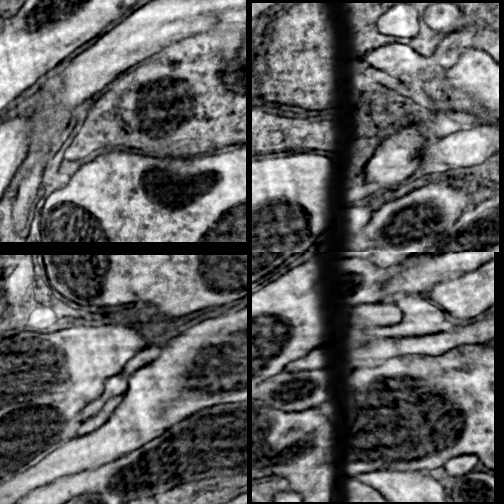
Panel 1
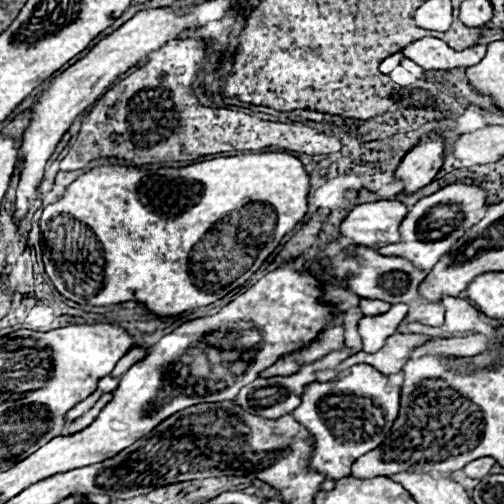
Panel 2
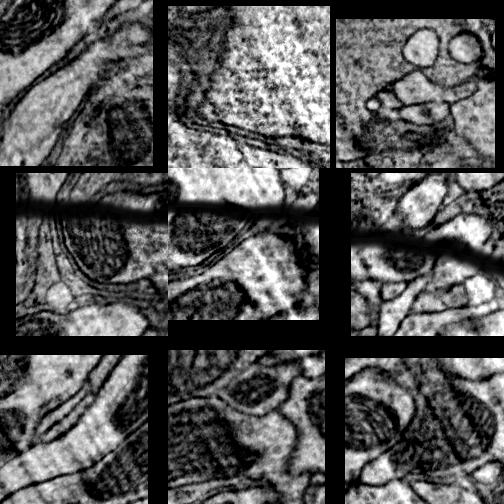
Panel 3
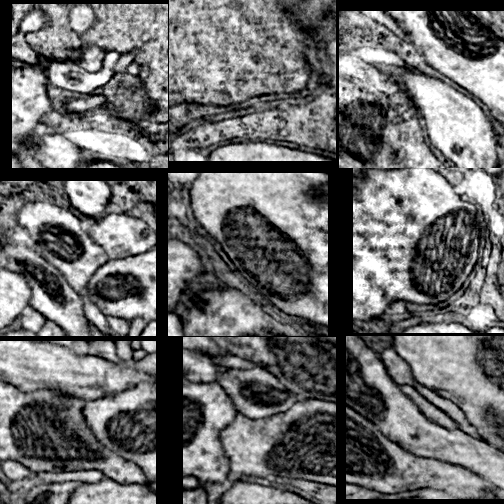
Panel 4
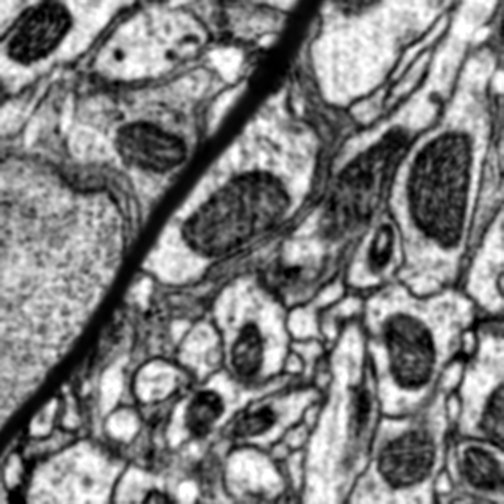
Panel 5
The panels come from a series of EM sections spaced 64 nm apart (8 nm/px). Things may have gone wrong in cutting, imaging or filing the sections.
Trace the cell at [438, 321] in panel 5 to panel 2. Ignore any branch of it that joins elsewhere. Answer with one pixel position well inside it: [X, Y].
[345, 428]

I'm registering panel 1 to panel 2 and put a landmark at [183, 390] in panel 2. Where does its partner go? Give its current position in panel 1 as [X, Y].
[197, 391]

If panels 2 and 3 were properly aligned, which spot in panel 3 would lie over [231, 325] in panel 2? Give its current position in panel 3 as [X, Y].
[217, 284]

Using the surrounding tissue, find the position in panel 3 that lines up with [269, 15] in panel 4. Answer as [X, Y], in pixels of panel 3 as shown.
[226, 44]

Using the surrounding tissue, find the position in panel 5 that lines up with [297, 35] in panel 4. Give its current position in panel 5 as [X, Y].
[64, 209]

